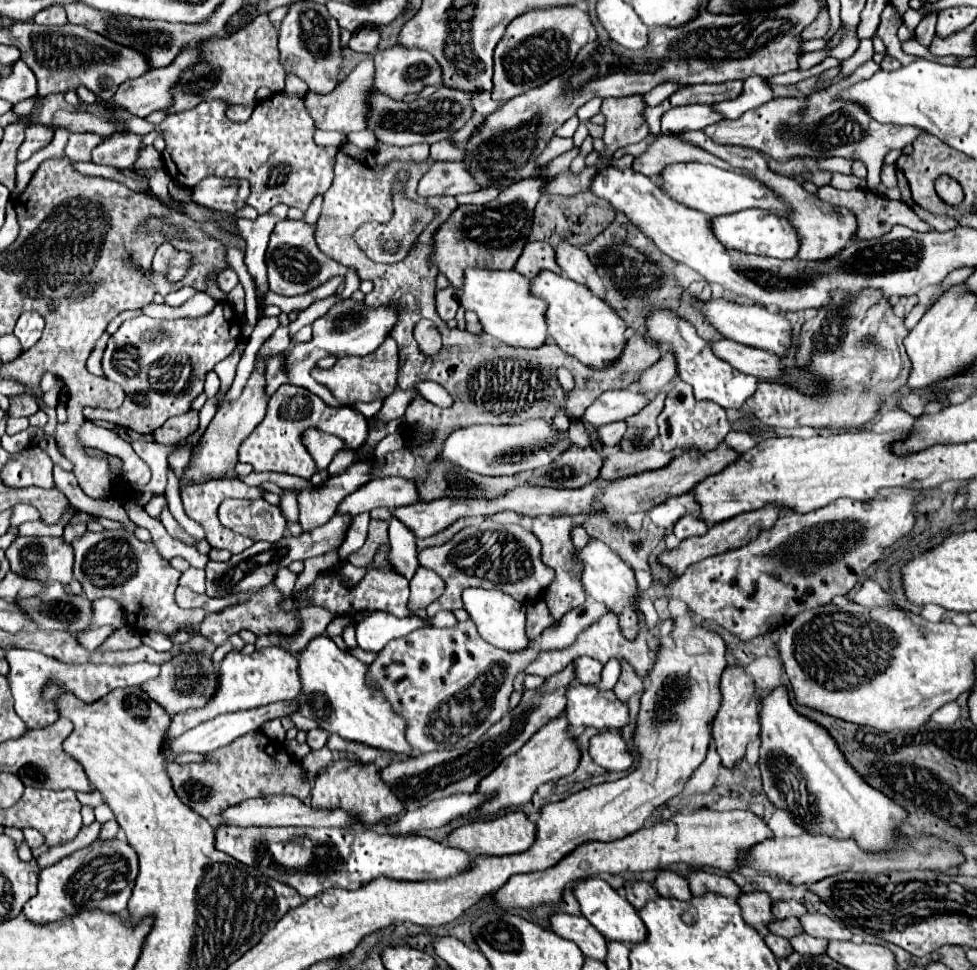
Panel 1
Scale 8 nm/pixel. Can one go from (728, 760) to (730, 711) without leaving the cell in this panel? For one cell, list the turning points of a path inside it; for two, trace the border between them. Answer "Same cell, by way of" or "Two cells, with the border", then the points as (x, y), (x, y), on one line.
Same cell, by way of (724, 719)

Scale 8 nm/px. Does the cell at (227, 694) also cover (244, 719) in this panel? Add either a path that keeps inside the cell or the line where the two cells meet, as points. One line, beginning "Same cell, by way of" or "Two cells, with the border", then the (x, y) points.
Two cells, with the border (169, 740), (175, 739), (187, 732), (187, 730), (192, 730), (195, 726), (221, 714), (266, 706), (271, 702), (296, 699)

